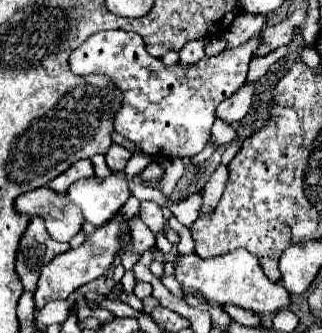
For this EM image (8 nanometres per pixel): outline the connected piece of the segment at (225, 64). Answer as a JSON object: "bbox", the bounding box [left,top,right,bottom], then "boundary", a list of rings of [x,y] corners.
{"bbox":[70,31,260,157],"boundary":[[[98,31],[90,35],[78,49],[70,55],[70,69],[76,75],[106,75],[122,93],[122,107],[114,115],[114,129],[128,141],[136,143],[144,153],[154,157],[194,157],[198,155],[210,139],[210,129],[216,117],[216,107],[228,99],[240,85],[244,85],[248,75],[248,65],[254,57],[254,51],[260,47],[260,37],[252,37],[240,47],[228,47],[220,55],[204,57],[194,65],[164,65],[162,59],[152,57],[146,51],[146,45],[138,33],[132,31]]]}

